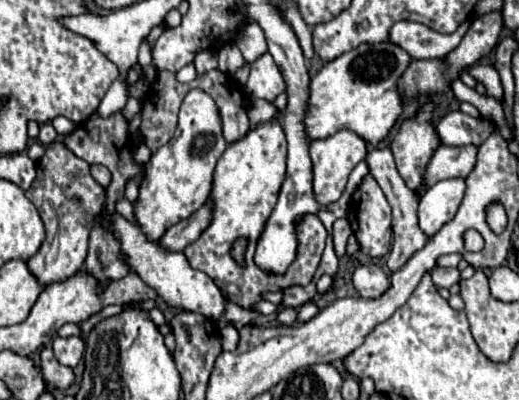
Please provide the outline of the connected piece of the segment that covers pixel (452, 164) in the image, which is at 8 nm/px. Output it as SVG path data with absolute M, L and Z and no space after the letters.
M441 145L441 147L437 147L437 151L431 155L431 159L425 167L421 187L427 189L443 179L467 177L475 167L475 159L477 159L477 147L473 147L473 145L469 145L469 147Z

